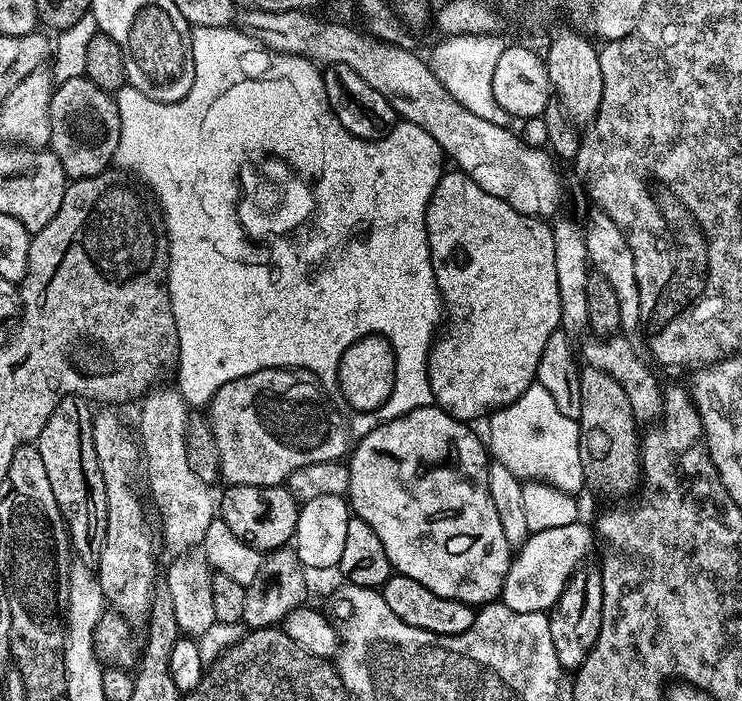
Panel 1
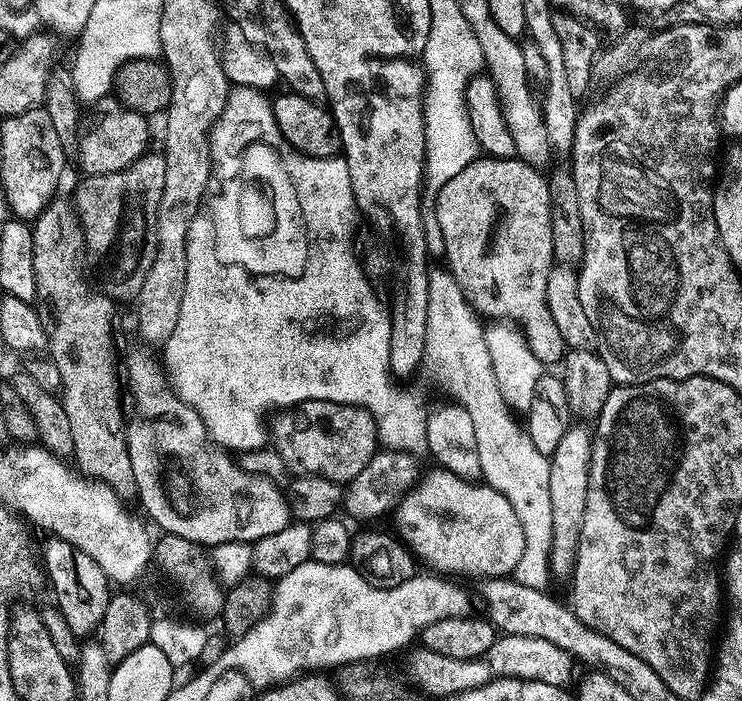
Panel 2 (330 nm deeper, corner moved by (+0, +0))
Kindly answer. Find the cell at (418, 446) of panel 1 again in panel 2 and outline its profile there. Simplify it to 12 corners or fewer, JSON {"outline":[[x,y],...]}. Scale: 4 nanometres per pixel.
{"outline":[[439,466],[394,509],[442,574],[511,577],[526,550],[503,492]]}

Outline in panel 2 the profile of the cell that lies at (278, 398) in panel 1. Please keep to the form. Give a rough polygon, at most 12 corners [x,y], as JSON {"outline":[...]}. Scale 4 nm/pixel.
{"outline":[[303,400],[270,424],[289,473],[344,486],[378,451],[374,418]]}

